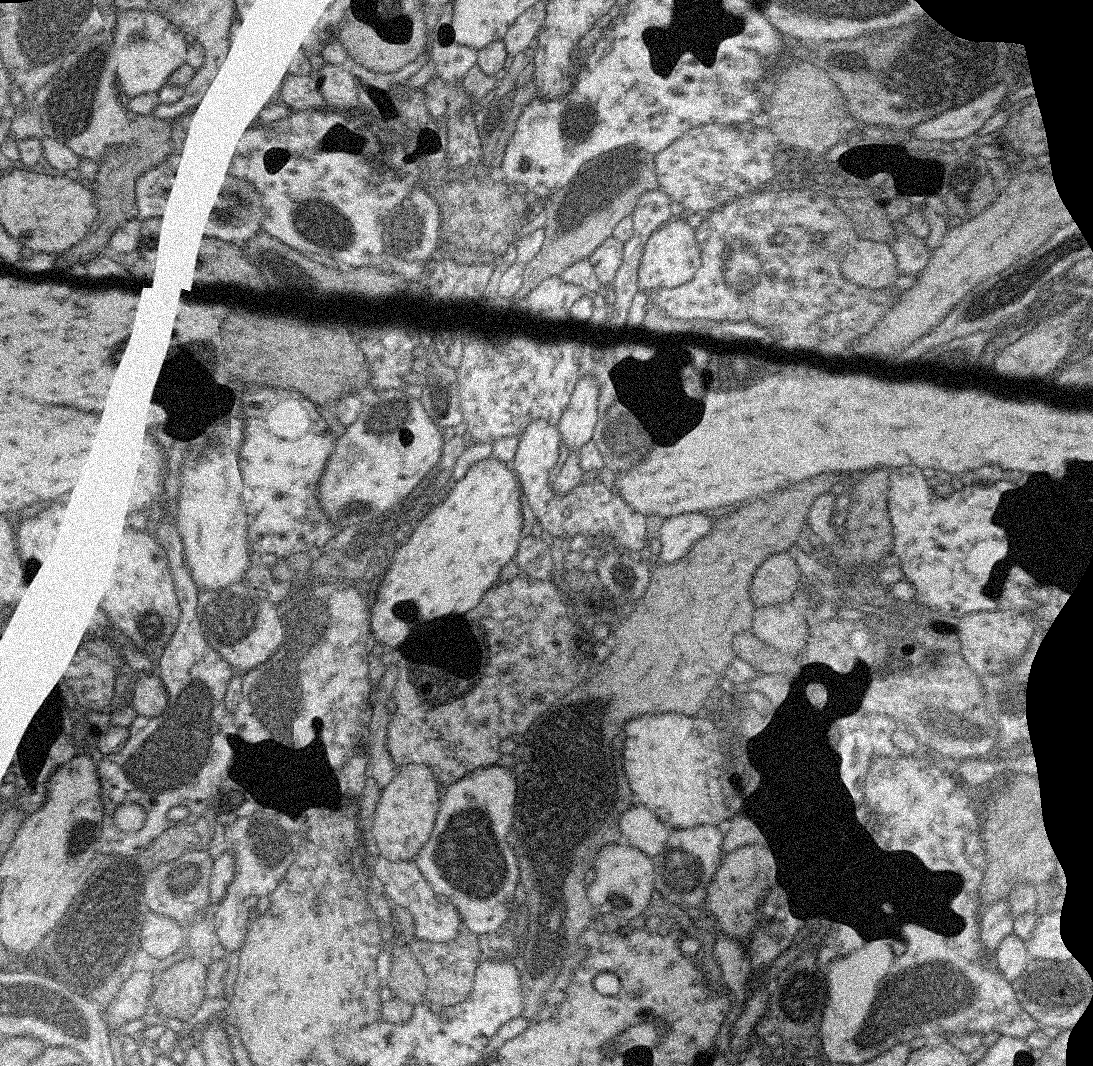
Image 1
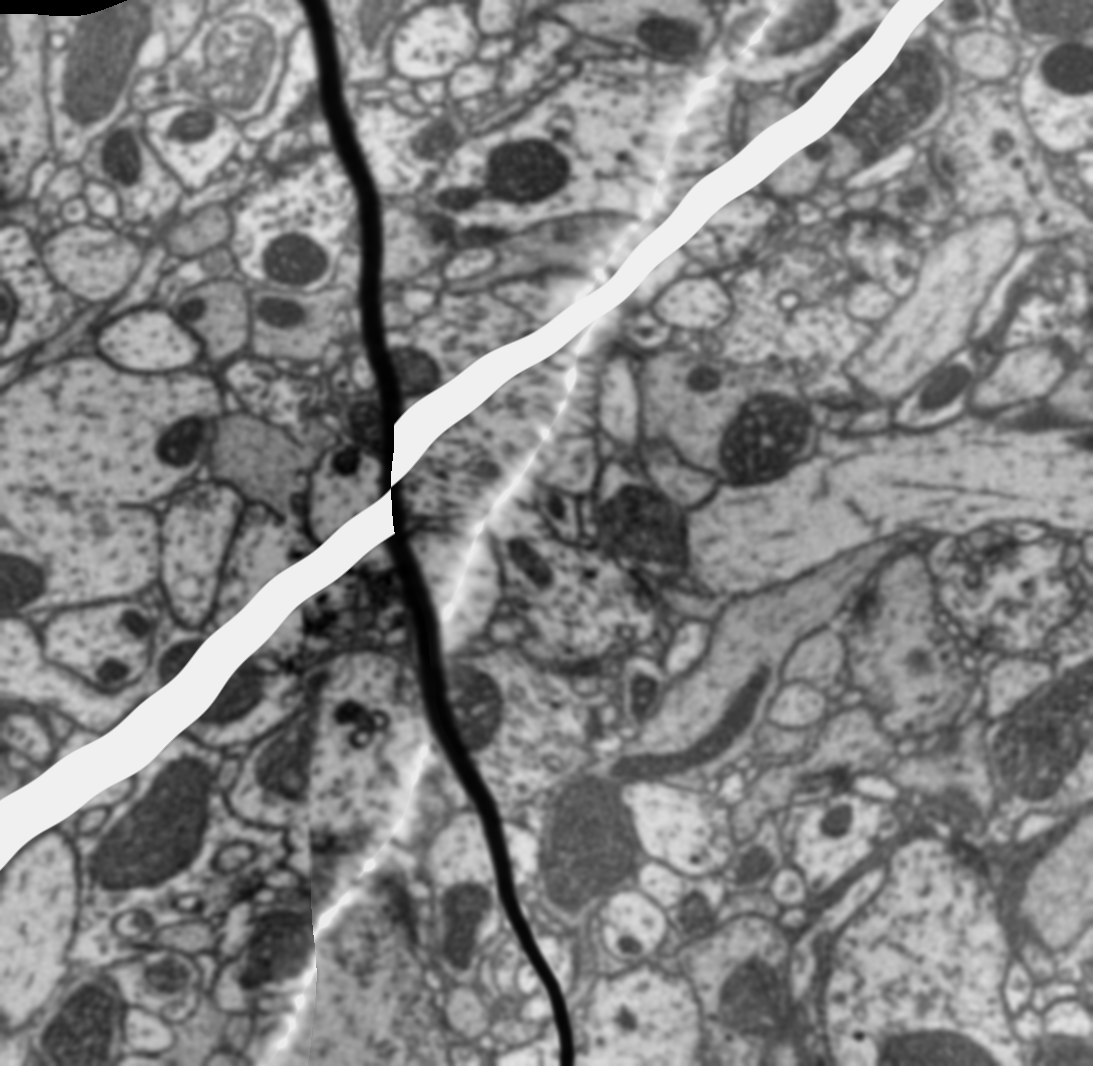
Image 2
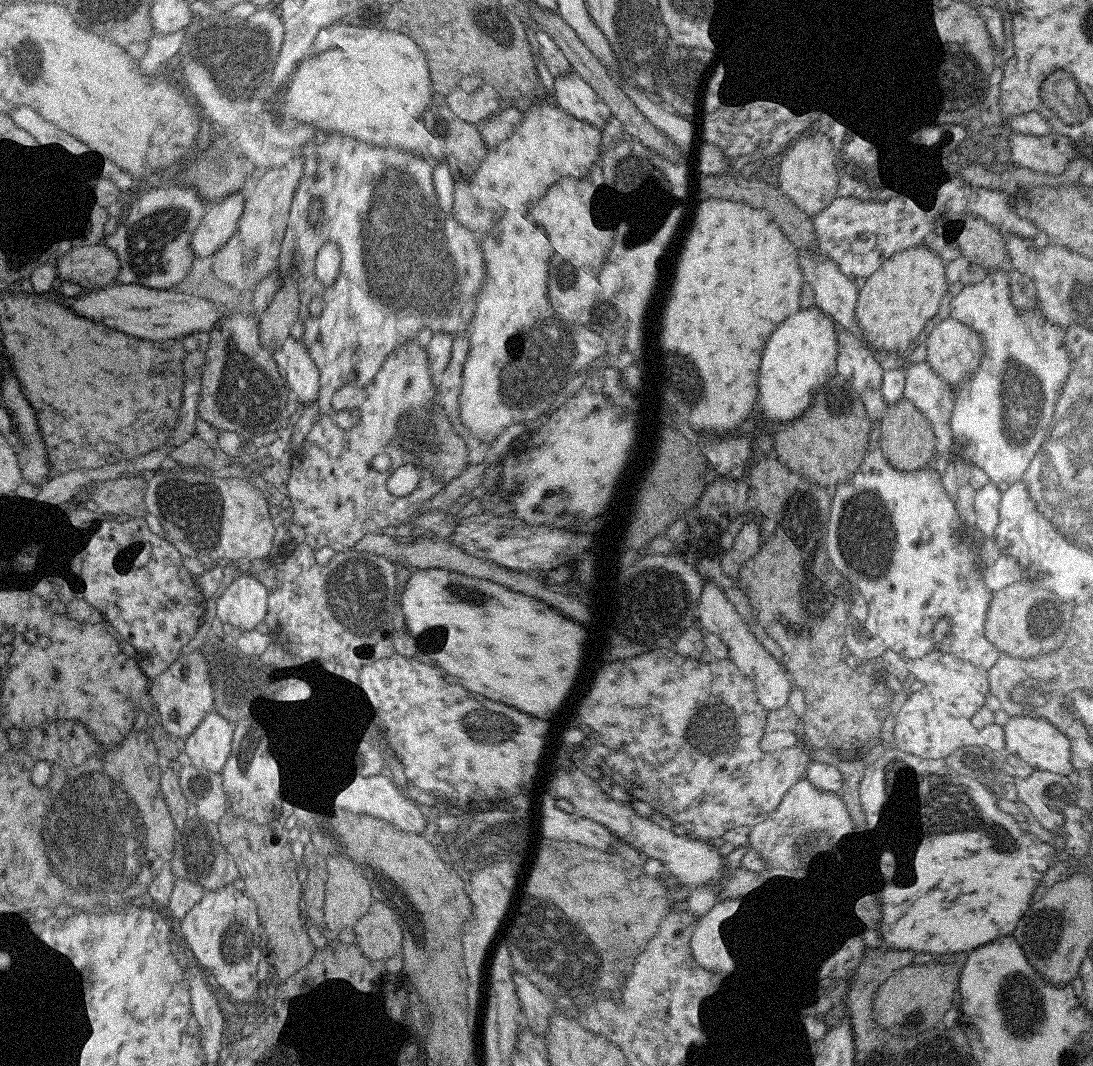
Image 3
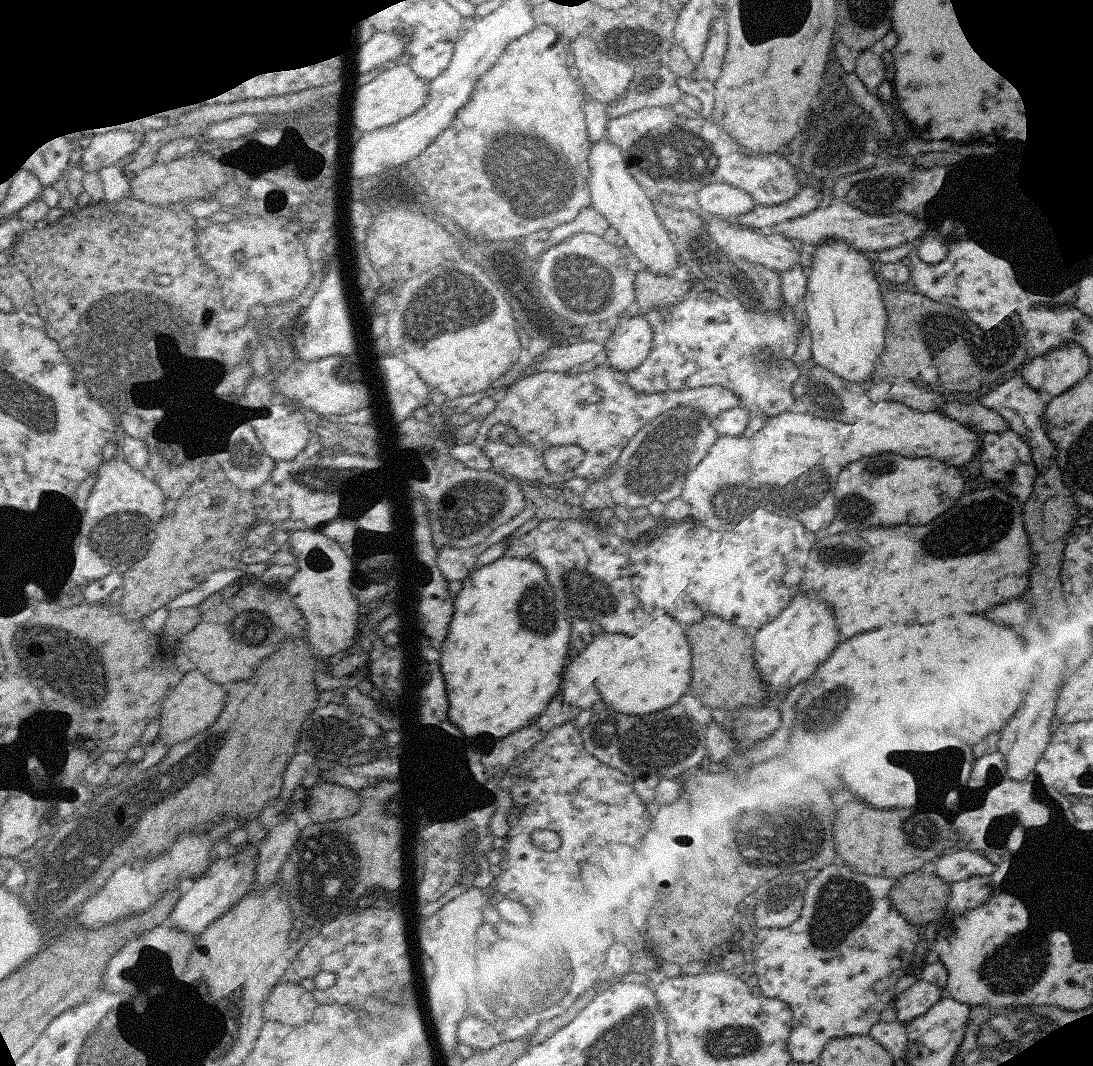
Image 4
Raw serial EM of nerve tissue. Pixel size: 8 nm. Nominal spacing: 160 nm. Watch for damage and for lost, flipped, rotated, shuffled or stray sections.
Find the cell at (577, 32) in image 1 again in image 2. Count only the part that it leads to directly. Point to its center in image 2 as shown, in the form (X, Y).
(533, 62)

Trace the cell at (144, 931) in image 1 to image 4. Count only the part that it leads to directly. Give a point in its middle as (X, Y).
(721, 199)

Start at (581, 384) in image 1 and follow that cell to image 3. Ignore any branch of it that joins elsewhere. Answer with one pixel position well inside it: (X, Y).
(696, 864)

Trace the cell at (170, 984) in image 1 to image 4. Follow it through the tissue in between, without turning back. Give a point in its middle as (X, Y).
(605, 80)

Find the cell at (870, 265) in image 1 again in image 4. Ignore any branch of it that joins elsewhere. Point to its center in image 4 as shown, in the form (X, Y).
(288, 1002)

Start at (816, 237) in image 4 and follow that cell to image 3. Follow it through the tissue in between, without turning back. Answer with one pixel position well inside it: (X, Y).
(329, 0)

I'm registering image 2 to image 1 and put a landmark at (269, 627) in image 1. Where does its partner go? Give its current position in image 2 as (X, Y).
(273, 692)

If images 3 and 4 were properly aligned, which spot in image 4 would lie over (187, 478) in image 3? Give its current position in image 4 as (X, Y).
(472, 282)

